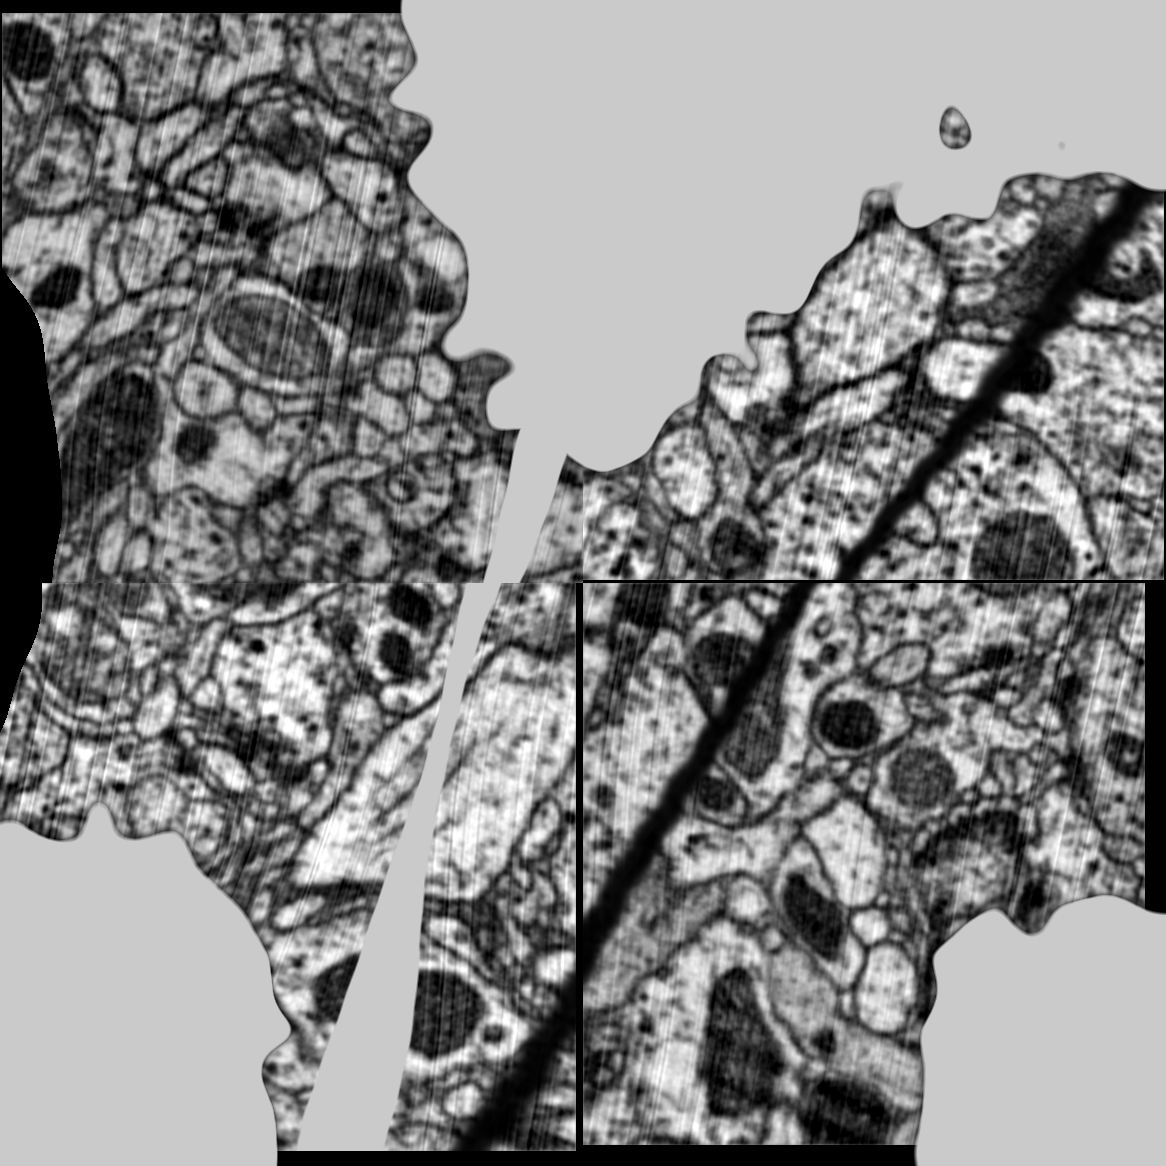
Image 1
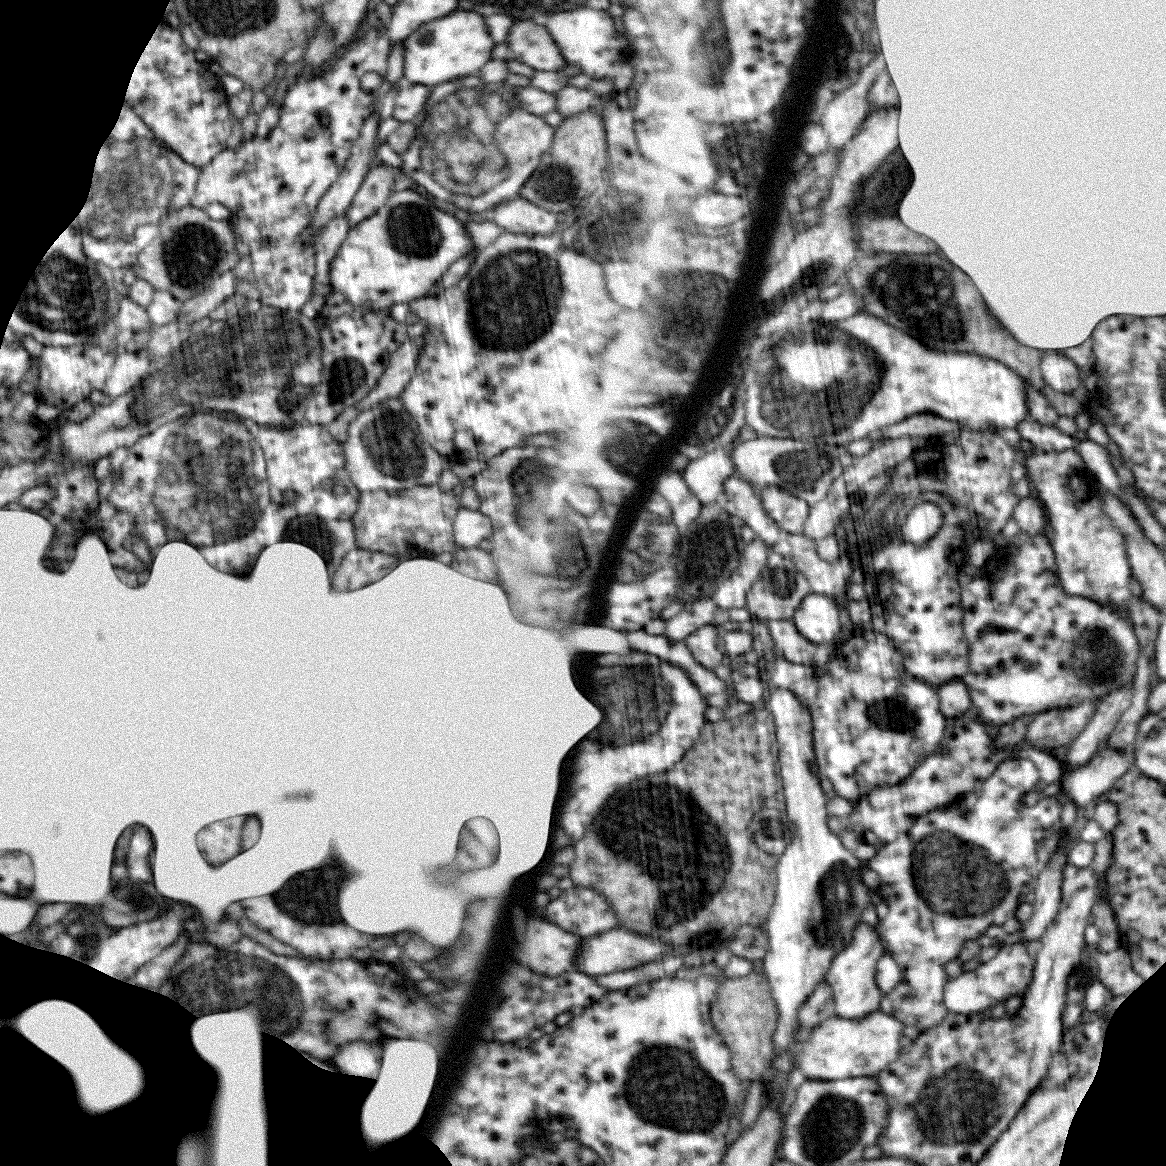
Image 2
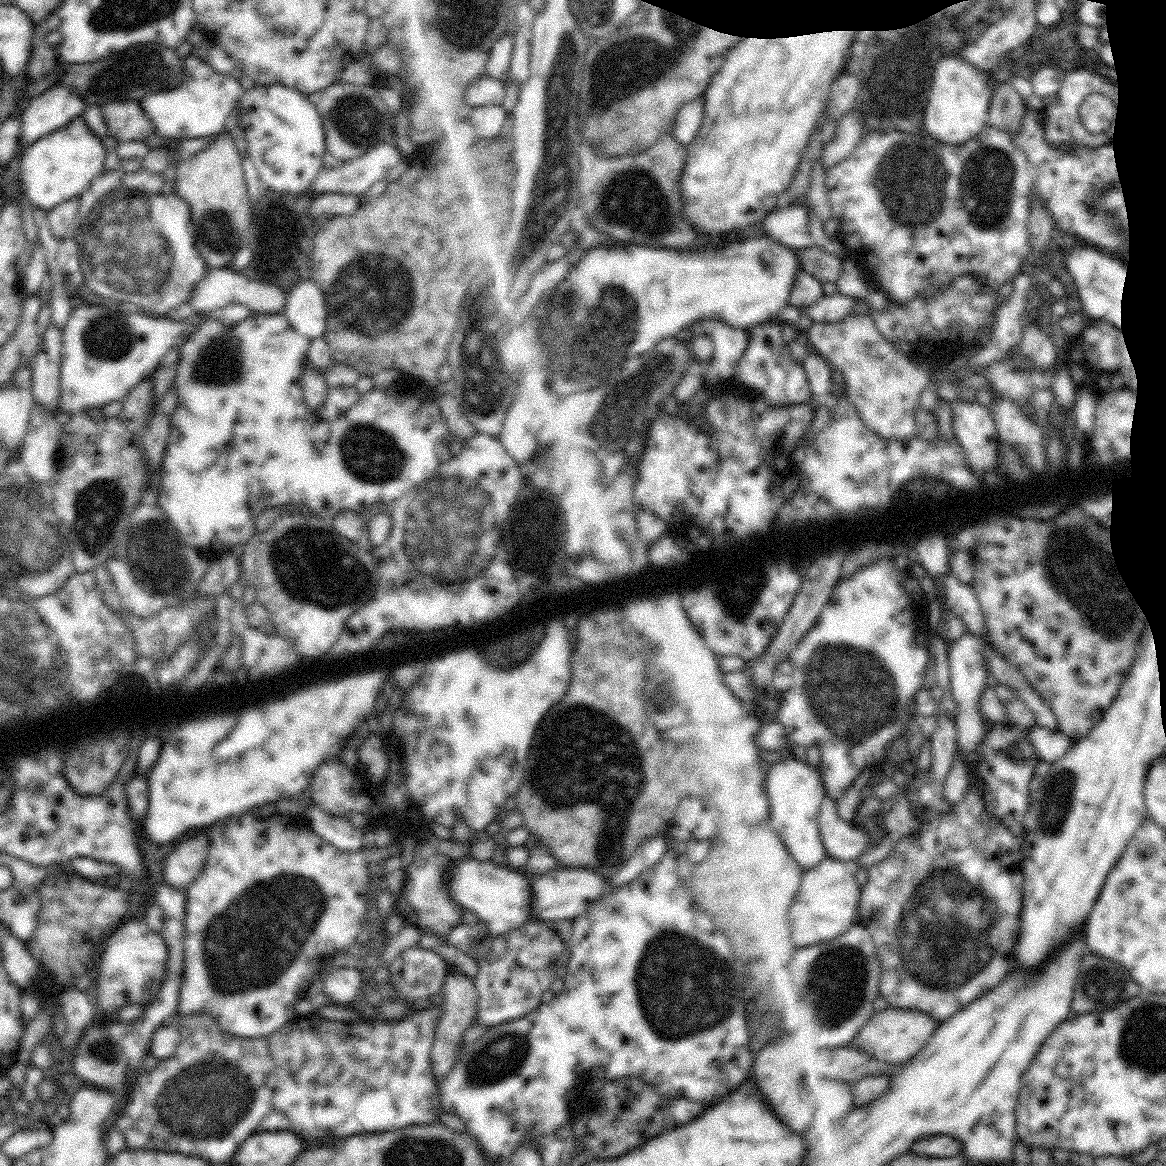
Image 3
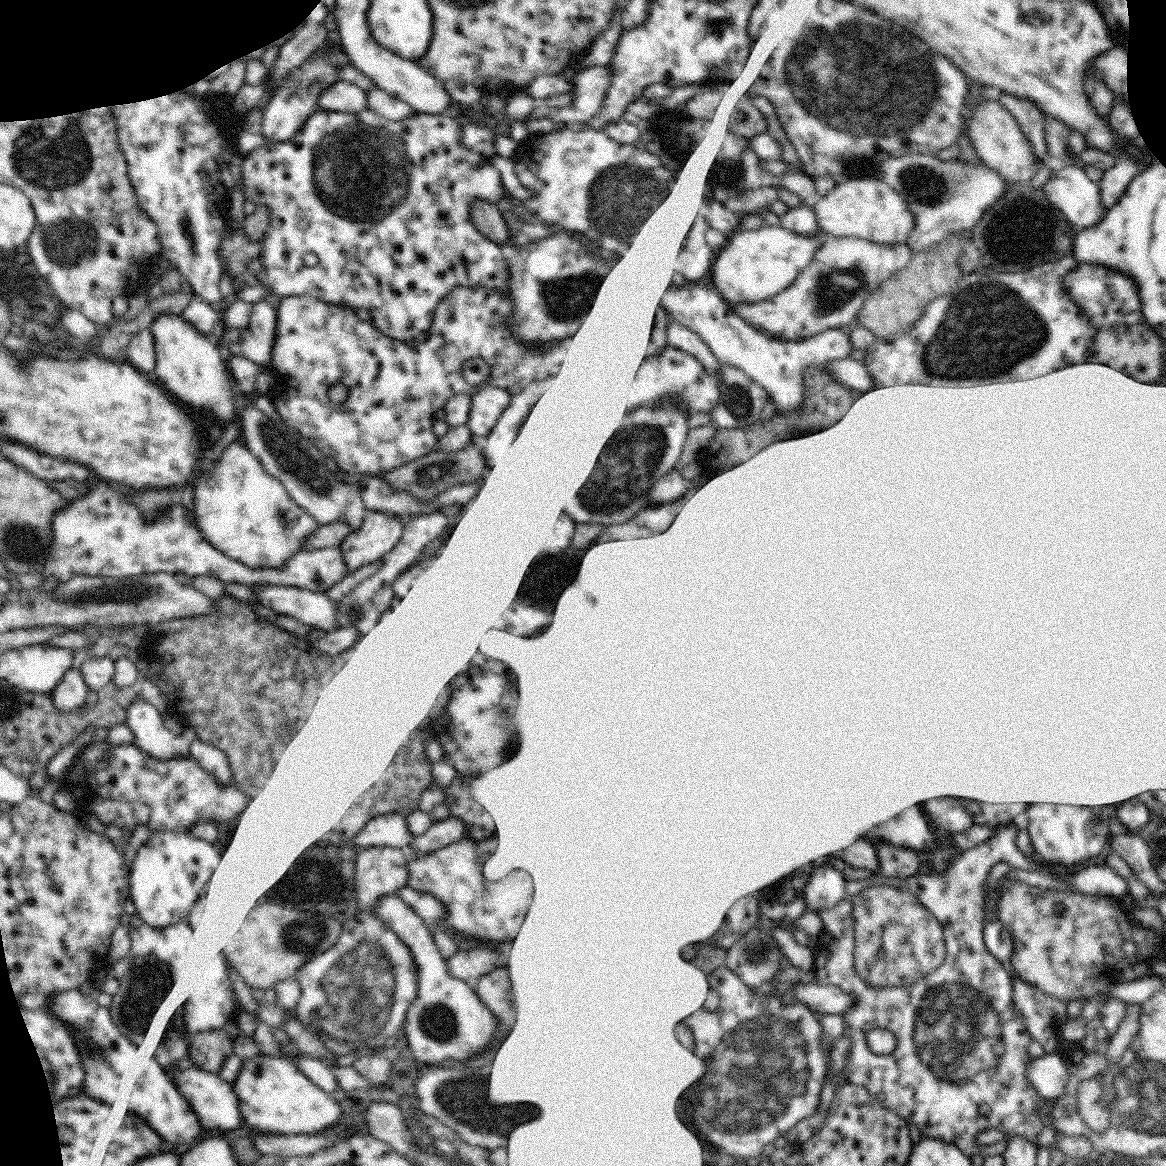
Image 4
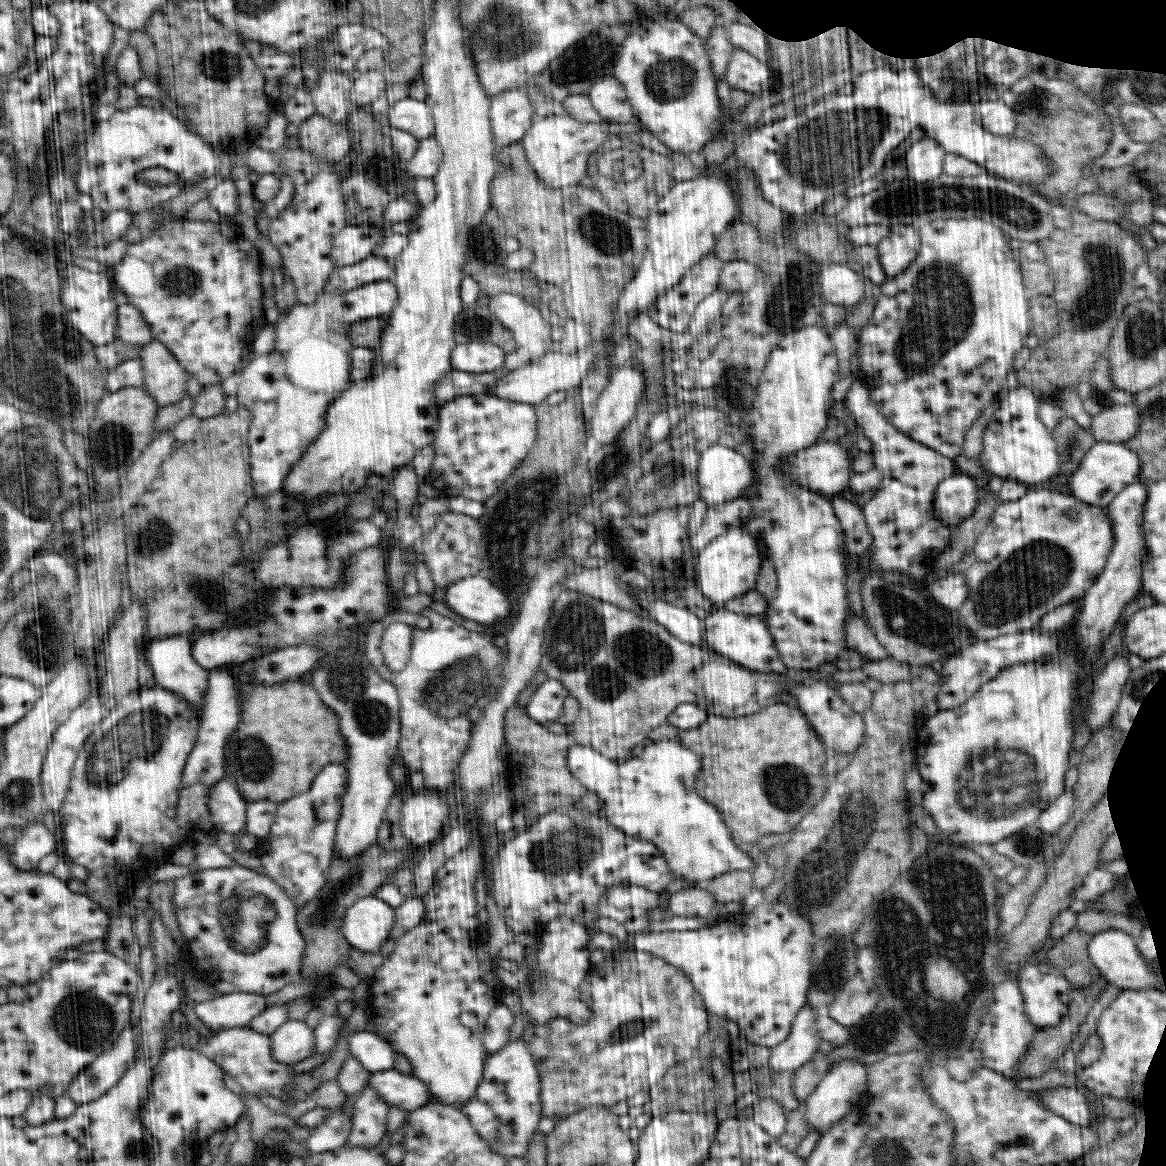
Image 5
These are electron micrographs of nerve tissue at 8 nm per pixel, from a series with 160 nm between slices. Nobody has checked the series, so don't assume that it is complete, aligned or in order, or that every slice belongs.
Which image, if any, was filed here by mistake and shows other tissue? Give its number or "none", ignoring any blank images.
5

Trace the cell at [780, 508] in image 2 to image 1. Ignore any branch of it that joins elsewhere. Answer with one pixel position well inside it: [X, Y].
[683, 464]

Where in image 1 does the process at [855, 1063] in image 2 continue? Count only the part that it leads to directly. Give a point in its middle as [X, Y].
[886, 993]

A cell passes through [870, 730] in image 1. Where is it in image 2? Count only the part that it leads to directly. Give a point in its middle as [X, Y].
[874, 722]

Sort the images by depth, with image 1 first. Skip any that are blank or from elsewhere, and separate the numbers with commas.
1, 4, 3, 2

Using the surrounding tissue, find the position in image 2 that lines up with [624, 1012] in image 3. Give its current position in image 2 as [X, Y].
[602, 1075]

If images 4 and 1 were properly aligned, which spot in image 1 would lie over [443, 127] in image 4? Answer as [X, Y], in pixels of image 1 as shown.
[1029, 637]

